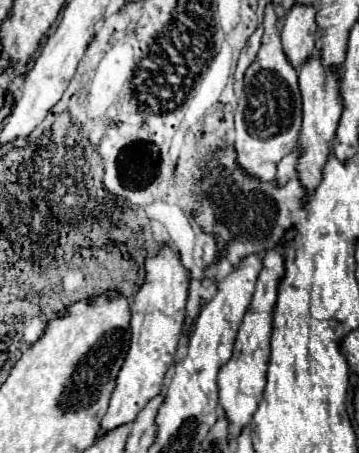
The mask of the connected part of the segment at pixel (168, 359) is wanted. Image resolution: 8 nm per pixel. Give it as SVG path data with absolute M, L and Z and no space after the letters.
M168 244L160 246L156 256L146 260L146 280L132 298L130 350L118 372L116 388L110 398L110 408L102 418L102 426L98 434L104 434L114 426L134 422L134 418L146 406L146 402L162 392L164 376L168 368L174 364L174 352L178 348L178 340L184 328L188 286L190 286L188 270L184 268L180 254L174 246Z

